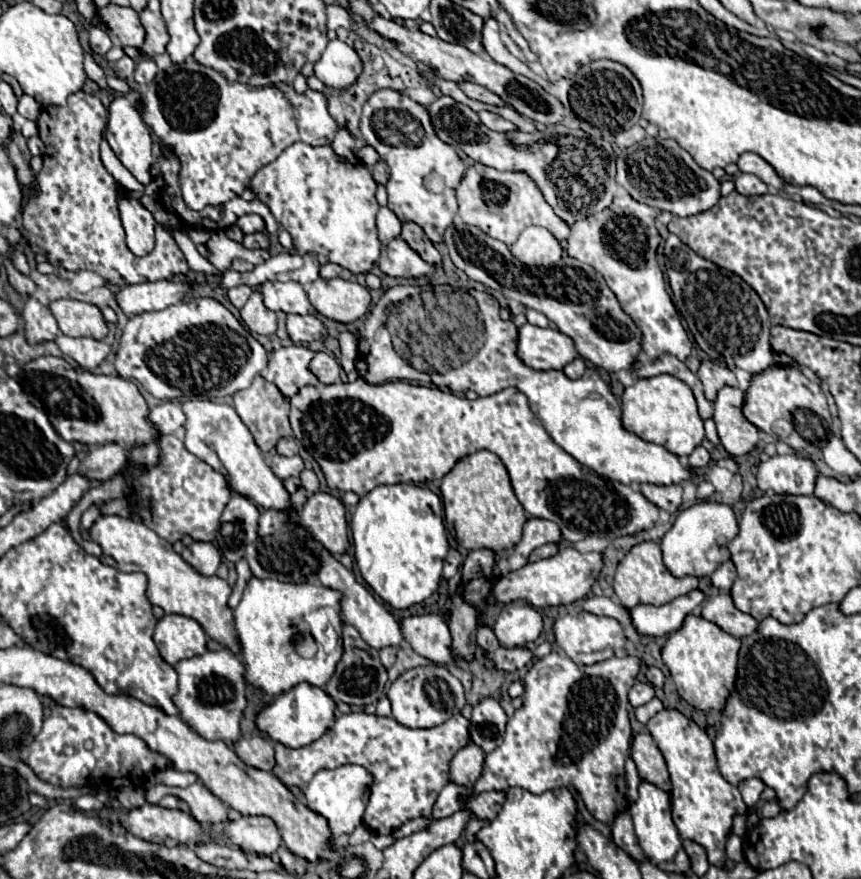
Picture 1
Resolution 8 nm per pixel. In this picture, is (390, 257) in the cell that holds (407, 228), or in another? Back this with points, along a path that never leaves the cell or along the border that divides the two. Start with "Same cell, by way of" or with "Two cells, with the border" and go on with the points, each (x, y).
Two cells, with the border (399, 238), (406, 241), (426, 263), (431, 263), (435, 266)

